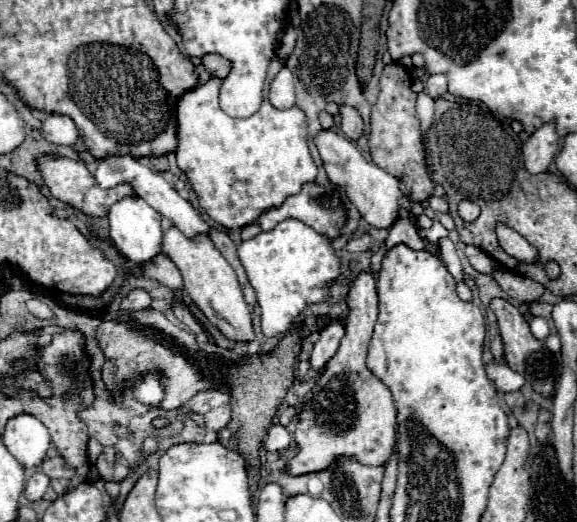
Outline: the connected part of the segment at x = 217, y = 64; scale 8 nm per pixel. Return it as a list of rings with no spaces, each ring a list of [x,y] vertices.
[[[219,54],[203,56],[203,64],[213,76],[219,76],[219,78],[225,78],[231,72],[231,62]]]

